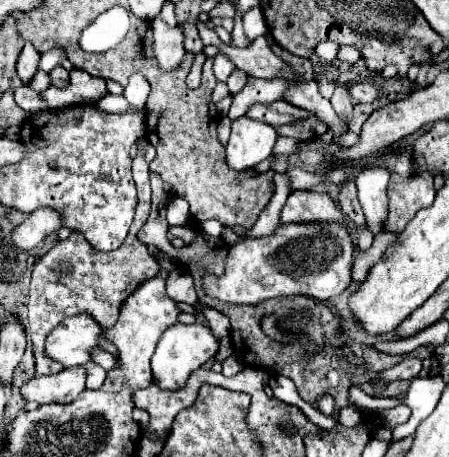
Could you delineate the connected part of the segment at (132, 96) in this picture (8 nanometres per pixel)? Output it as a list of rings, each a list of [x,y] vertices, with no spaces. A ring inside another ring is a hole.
[[[134,72],[130,76],[130,82],[128,86],[124,88],[124,98],[132,104],[132,106],[144,106],[146,104],[146,98],[150,94],[150,84],[148,80],[144,80],[146,76],[140,74],[140,72]]]

